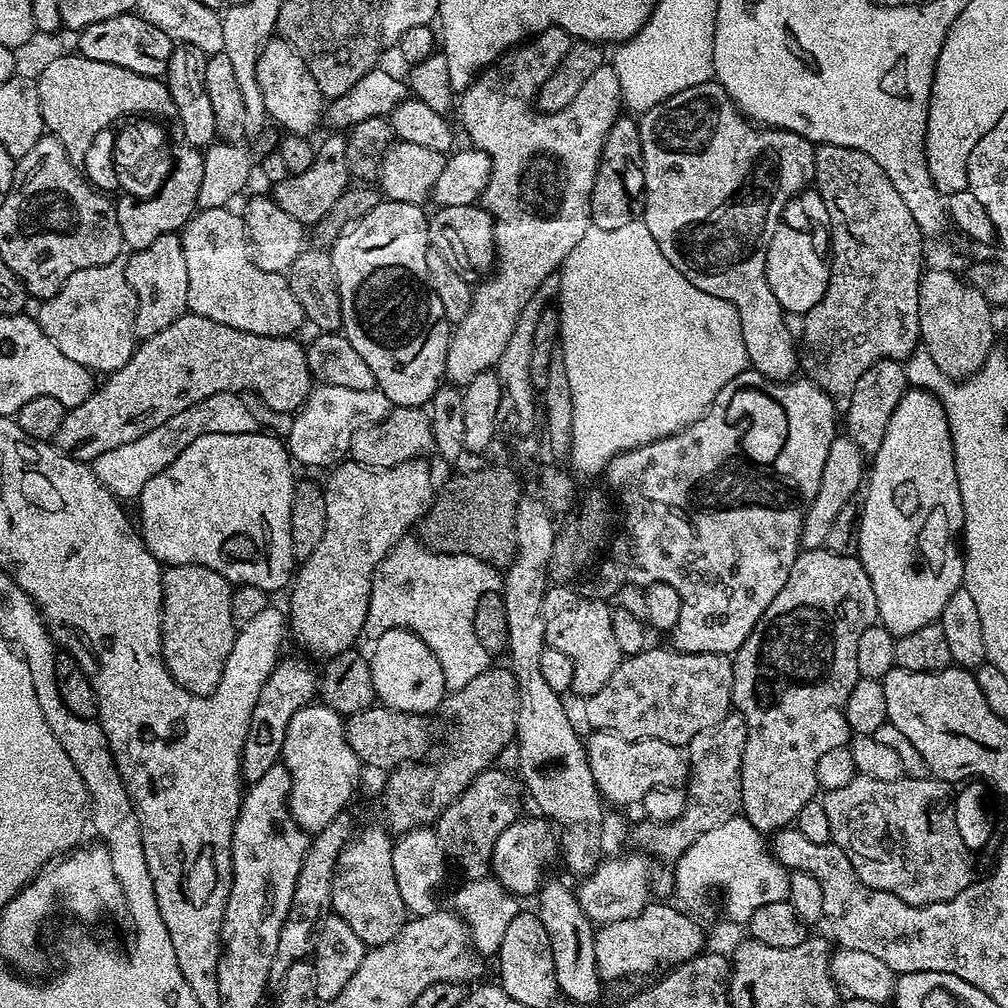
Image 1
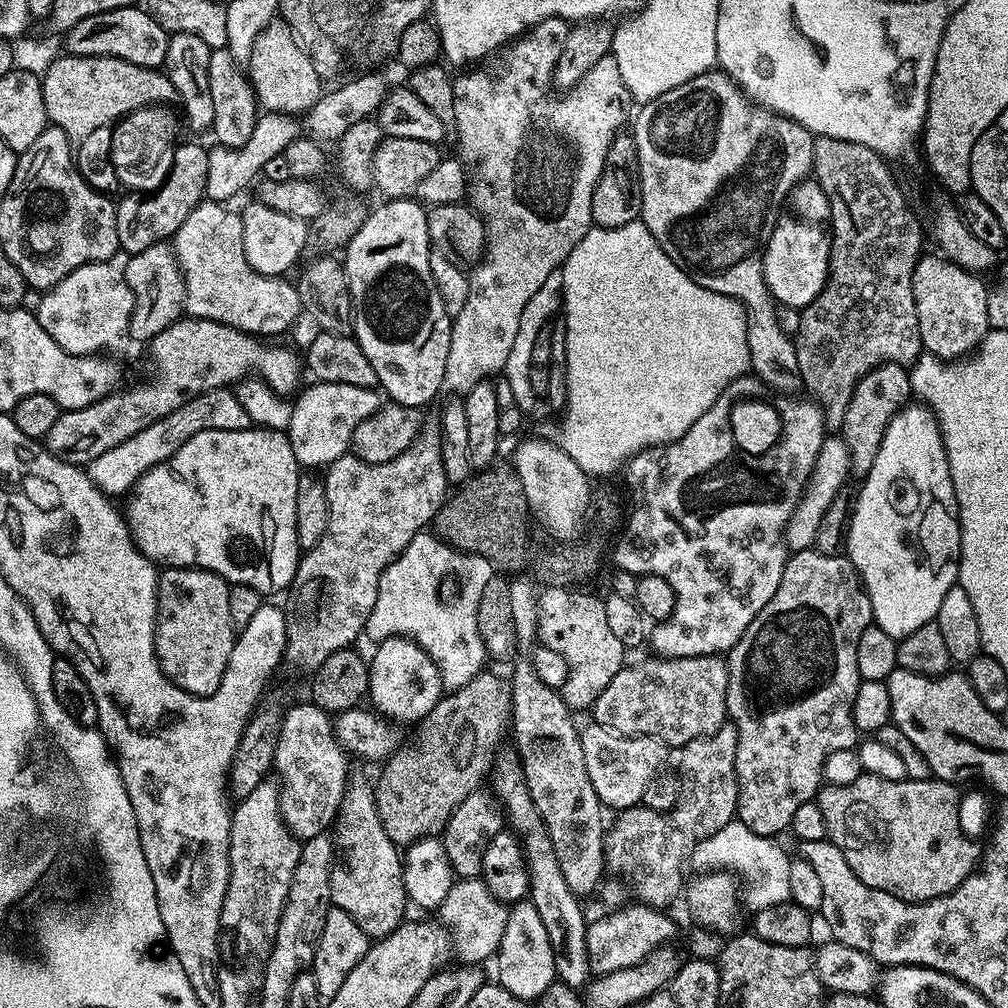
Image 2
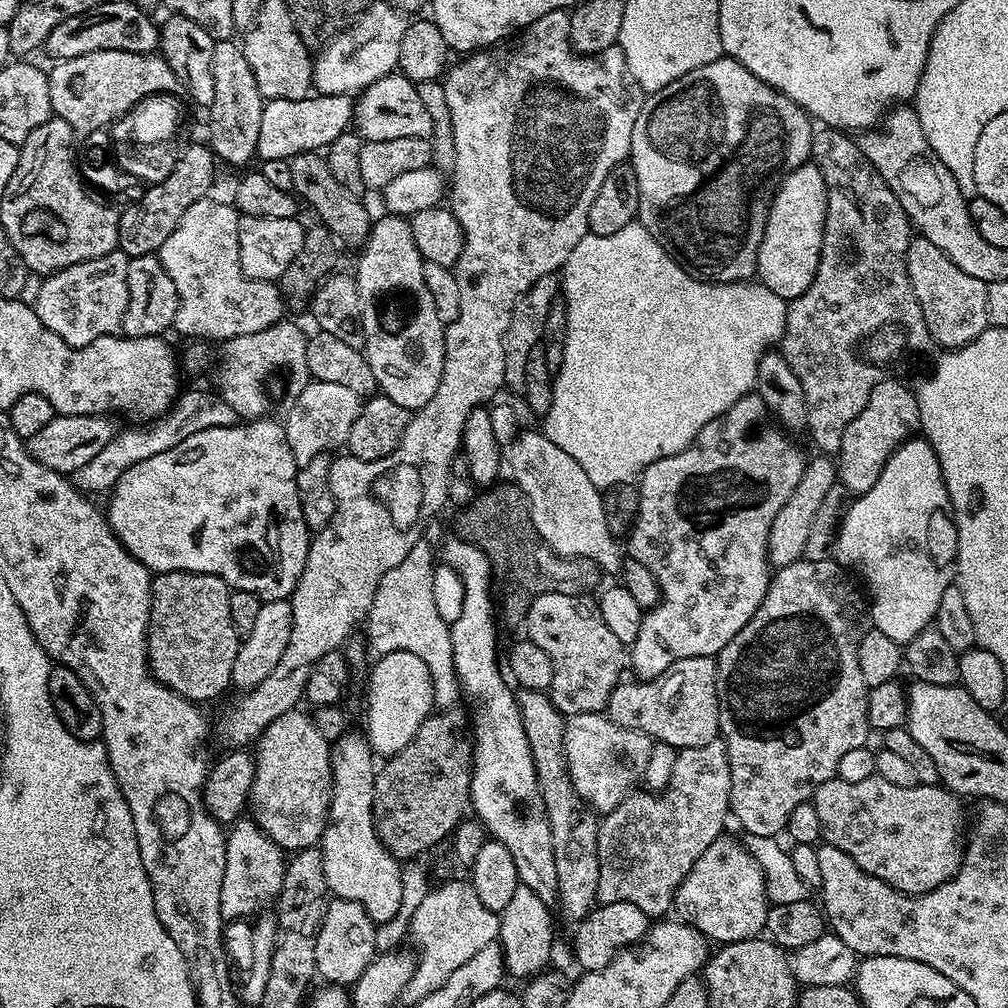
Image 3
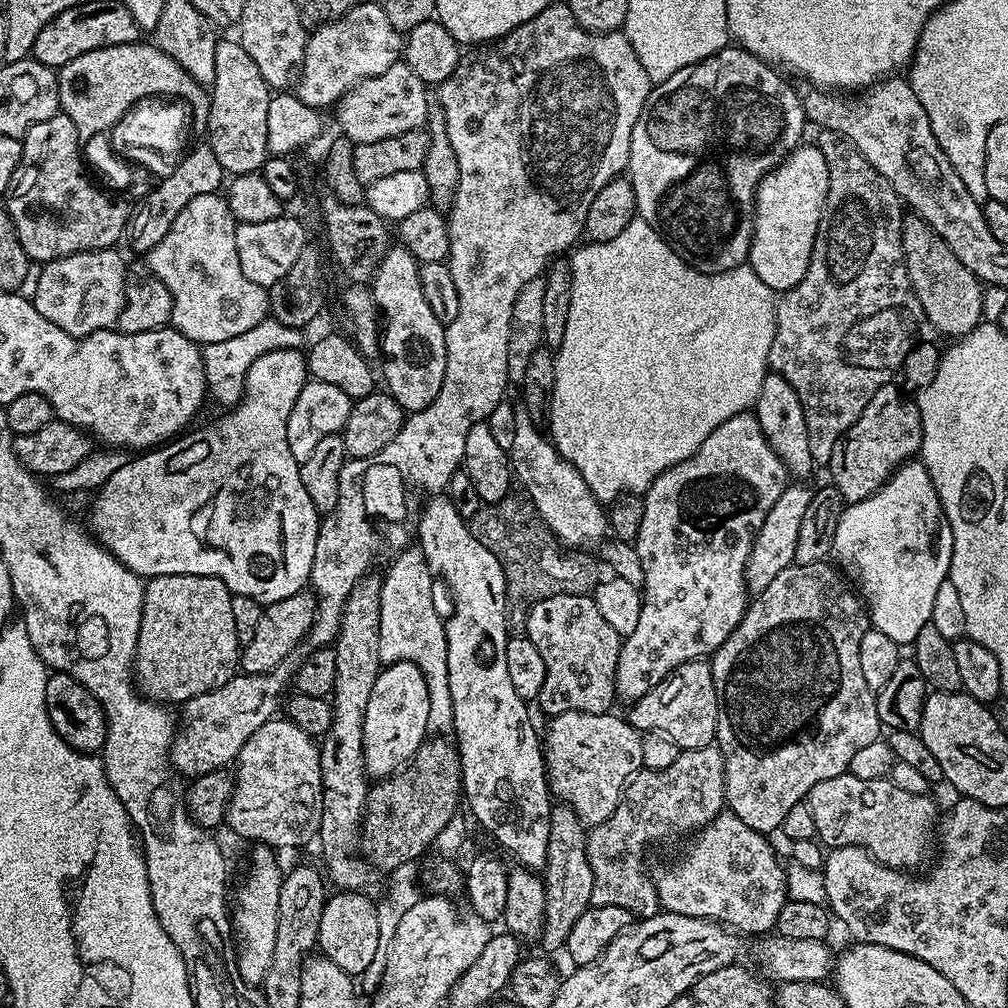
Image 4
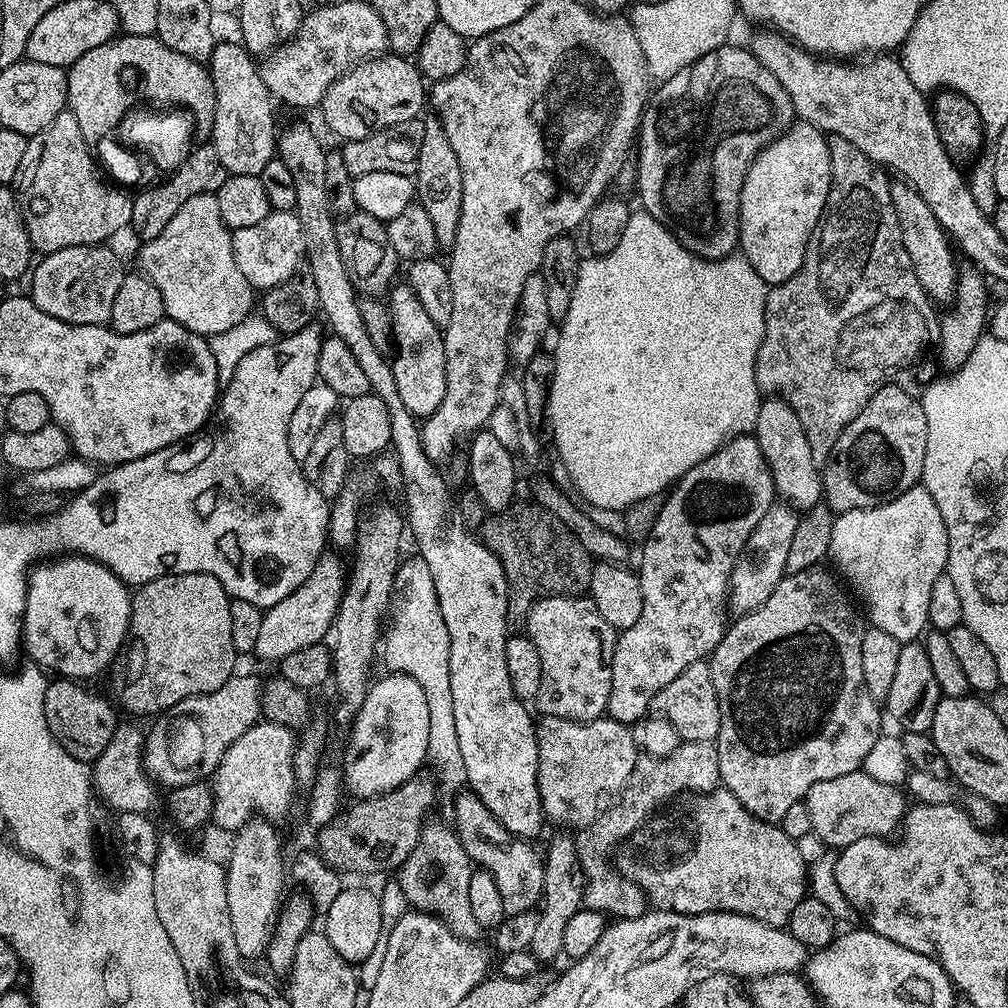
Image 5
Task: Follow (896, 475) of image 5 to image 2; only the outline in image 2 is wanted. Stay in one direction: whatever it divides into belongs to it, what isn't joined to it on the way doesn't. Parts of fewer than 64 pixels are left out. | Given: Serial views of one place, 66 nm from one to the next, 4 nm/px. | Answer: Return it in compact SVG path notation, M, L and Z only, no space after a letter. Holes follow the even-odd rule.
M884 364L860 380L852 395L852 405L848 408L842 429L842 439L852 459L852 472L858 474L857 477L867 476L874 466L888 424L913 396L912 378L909 369L903 364Z

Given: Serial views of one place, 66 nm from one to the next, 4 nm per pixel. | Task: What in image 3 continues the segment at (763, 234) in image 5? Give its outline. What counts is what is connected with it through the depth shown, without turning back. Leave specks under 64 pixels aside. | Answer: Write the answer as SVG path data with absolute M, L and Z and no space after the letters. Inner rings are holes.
M814 162L803 164L789 172L772 197L772 205L766 218L766 230L758 246L756 276L759 283L765 284L774 294L791 302L802 294L814 282L818 270L824 223L826 222L826 182Z

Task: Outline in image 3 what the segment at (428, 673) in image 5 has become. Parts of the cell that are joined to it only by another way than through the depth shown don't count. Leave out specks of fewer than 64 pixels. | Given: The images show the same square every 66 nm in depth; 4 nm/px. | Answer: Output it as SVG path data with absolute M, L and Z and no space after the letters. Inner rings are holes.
M424 538L410 549L410 554L406 554L406 558L398 562L398 566L394 566L394 570L386 570L366 617L367 627L372 627L366 644L372 652L376 651L377 657L391 652L409 652L422 658L422 662L426 662L426 670L430 670L434 705L443 710L457 705L459 700L456 699L461 699L462 689L454 670L450 624L447 619L444 621L440 617L440 612L436 609L436 588L432 585L432 575L435 572L432 548Z

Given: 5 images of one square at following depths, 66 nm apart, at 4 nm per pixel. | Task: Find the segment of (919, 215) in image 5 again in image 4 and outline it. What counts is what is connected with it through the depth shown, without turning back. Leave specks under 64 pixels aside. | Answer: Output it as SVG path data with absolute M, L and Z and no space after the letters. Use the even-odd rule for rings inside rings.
M915 214L904 216L902 250L912 289L918 302L922 302L922 310L933 329L951 338L962 338L974 331L982 322L984 288L981 280L958 262L958 254L954 254L954 250L938 238L936 231Z

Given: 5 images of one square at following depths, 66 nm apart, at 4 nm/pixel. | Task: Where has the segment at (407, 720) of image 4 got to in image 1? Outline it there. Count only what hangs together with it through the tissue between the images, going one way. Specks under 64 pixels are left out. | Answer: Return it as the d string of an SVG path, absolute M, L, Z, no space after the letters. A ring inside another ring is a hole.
M405 628L386 630L386 634L375 637L373 644L376 645L370 651L370 663L377 701L399 712L436 712L444 702L446 689L442 666L438 666L438 658L430 646Z

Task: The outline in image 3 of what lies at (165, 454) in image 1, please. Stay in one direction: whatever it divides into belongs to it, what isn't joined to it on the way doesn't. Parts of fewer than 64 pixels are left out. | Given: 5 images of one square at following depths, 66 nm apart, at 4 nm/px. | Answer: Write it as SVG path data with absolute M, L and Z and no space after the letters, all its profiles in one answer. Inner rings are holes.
M216 390L210 392L181 391L176 403L159 420L153 420L147 426L128 426L119 434L113 436L106 446L102 446L92 461L86 466L78 466L78 470L71 473L70 479L79 492L93 494L92 492L111 493L112 487L130 470L130 466L138 466L138 462L146 462L146 458L154 458L154 454L162 454L162 450L174 450L178 442L186 442L190 434L202 434L202 430L210 430L218 426L230 426L237 423L233 407L224 402Z

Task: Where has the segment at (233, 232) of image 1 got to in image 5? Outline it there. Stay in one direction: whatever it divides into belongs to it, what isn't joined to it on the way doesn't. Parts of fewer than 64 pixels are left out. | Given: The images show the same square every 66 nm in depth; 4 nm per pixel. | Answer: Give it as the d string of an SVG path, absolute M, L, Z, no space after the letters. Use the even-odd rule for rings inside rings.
M203 192L182 202L182 210L178 210L178 214L174 214L174 218L166 222L166 230L162 230L158 238L143 241L139 246L139 271L152 280L154 286L158 286L167 319L209 338L230 330L254 312L254 289L250 282L246 282L246 278L242 278L242 270L238 270L238 262L232 249L232 232L224 221L221 202L216 194Z

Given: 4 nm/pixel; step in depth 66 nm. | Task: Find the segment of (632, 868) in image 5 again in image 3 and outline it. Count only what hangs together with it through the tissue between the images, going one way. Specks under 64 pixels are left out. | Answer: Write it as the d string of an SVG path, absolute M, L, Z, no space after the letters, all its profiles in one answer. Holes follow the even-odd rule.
M721 838L715 840L694 862L690 874L678 886L675 911L709 941L723 946L757 939L764 932L770 907L768 887L762 866L743 843Z

